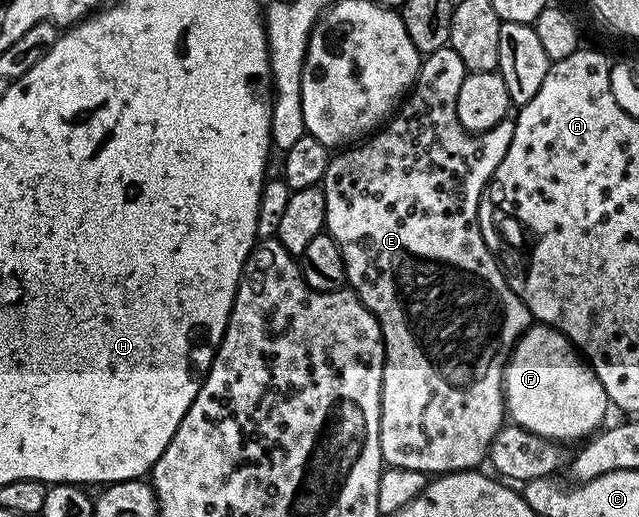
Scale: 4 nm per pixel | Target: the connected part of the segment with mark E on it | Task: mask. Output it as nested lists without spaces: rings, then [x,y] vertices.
[[[447,47],[440,51],[436,51],[435,53],[425,54],[422,66],[418,69],[418,80],[415,81],[413,89],[410,90],[401,108],[397,110],[396,116],[393,120],[391,120],[385,127],[379,128],[369,139],[363,140],[361,143],[355,144],[353,147],[346,147],[341,151],[335,152],[328,163],[328,171],[324,174],[320,182],[320,188],[324,191],[324,199],[326,200],[325,232],[329,233],[332,239],[336,239],[336,243],[340,247],[342,258],[344,259],[346,280],[349,288],[353,289],[354,294],[362,300],[364,307],[368,307],[368,311],[372,311],[372,315],[376,315],[376,319],[380,323],[382,338],[384,339],[386,358],[384,359],[384,375],[382,376],[382,410],[380,411],[380,451],[382,452],[382,460],[387,466],[396,469],[415,469],[416,471],[420,471],[427,475],[441,474],[447,467],[454,471],[474,471],[481,466],[478,465],[481,461],[483,464],[483,462],[487,460],[492,439],[496,439],[496,435],[502,429],[502,426],[508,417],[506,411],[506,390],[504,388],[504,382],[506,380],[506,363],[510,359],[510,354],[514,352],[514,346],[517,345],[518,338],[521,337],[532,324],[532,318],[530,312],[526,310],[526,304],[524,304],[522,300],[514,294],[514,289],[510,286],[507,274],[504,272],[498,258],[494,256],[493,251],[491,251],[491,249],[489,249],[489,247],[484,243],[482,232],[478,226],[478,214],[480,212],[480,206],[478,206],[478,204],[480,204],[481,201],[484,201],[484,190],[487,188],[490,178],[494,176],[496,167],[500,167],[500,159],[504,159],[504,151],[508,151],[508,143],[512,143],[514,122],[510,119],[501,121],[496,127],[492,127],[483,133],[466,132],[466,128],[462,126],[460,119],[456,115],[456,95],[460,95],[460,83],[464,83],[467,72],[468,70],[464,67],[460,55],[456,55],[456,51],[452,48]]]

